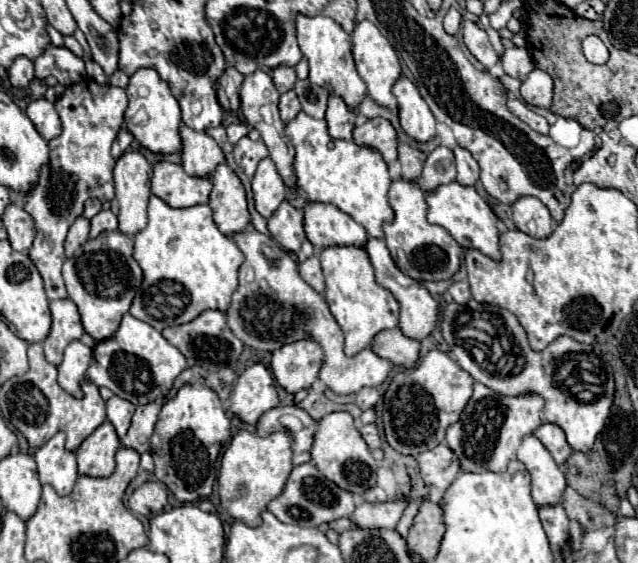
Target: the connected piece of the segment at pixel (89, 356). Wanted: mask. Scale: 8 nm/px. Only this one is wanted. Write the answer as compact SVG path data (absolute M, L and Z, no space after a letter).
M73 341L65 349L63 363L59 365L59 385L73 397L83 397L81 383L85 379L91 361L93 361L93 349L85 347L81 341Z

